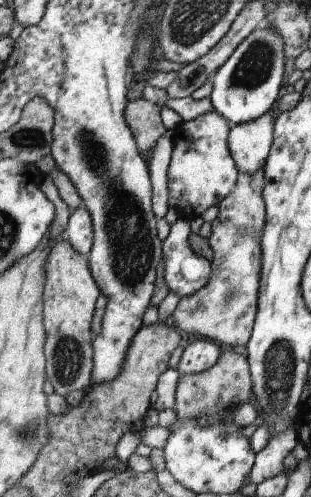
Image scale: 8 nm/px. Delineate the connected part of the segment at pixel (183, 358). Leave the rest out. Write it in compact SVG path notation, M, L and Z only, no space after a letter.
M195 337L182 351L176 371L179 375L194 375L211 368L220 357L222 346L210 339Z

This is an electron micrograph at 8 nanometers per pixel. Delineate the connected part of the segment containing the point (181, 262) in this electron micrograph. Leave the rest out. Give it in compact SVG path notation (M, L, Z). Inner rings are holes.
M178 215L176 220L170 224L167 237L161 241L161 265L164 267L164 281L168 291L173 290L182 298L196 293L202 286L205 286L210 275L210 262L204 259L203 256L191 251L187 244L190 223L187 219Z

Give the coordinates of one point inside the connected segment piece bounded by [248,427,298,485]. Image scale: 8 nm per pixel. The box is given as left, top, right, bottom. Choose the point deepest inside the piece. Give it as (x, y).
(267, 463)

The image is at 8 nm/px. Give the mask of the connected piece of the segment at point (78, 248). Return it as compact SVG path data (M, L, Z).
M83 206L69 215L64 238L75 252L84 257L88 256L92 245L92 224L89 213Z

